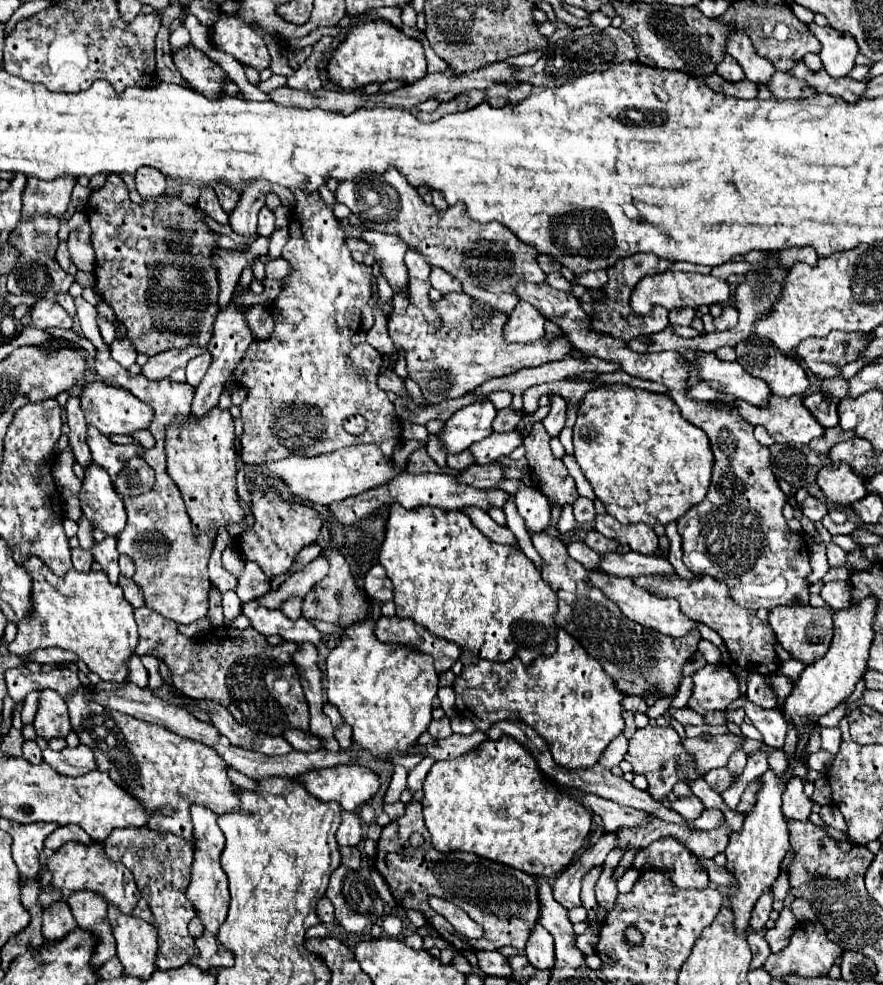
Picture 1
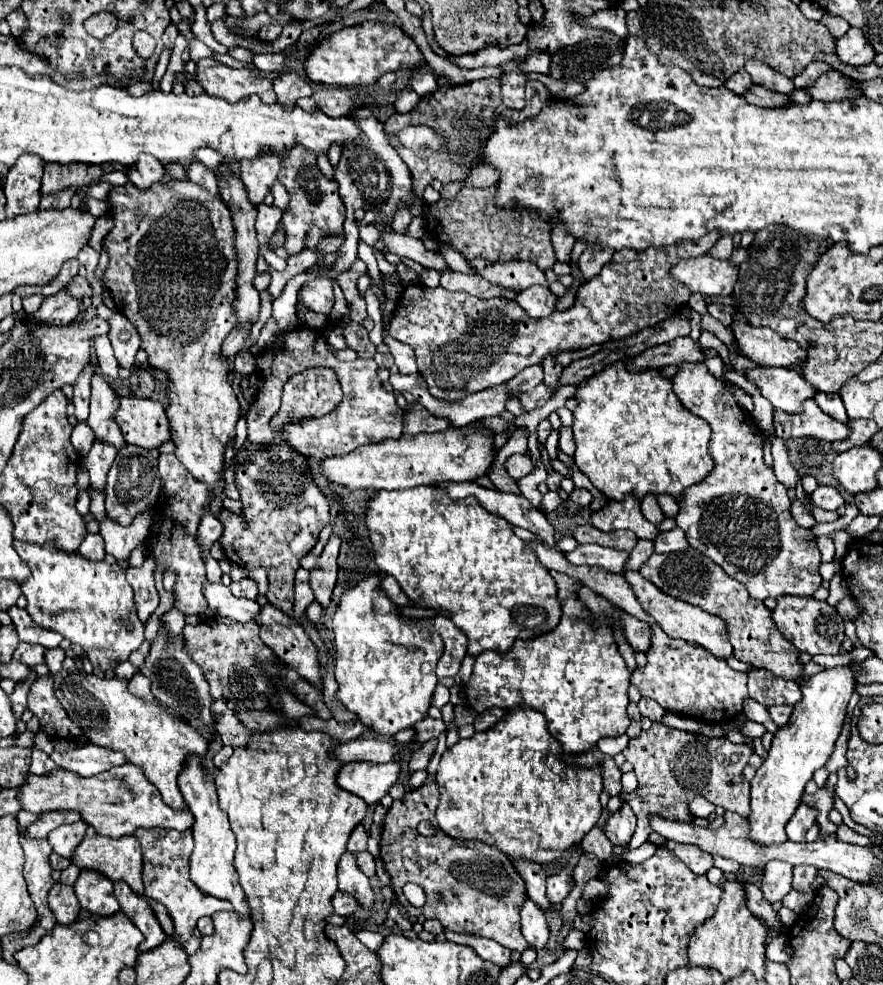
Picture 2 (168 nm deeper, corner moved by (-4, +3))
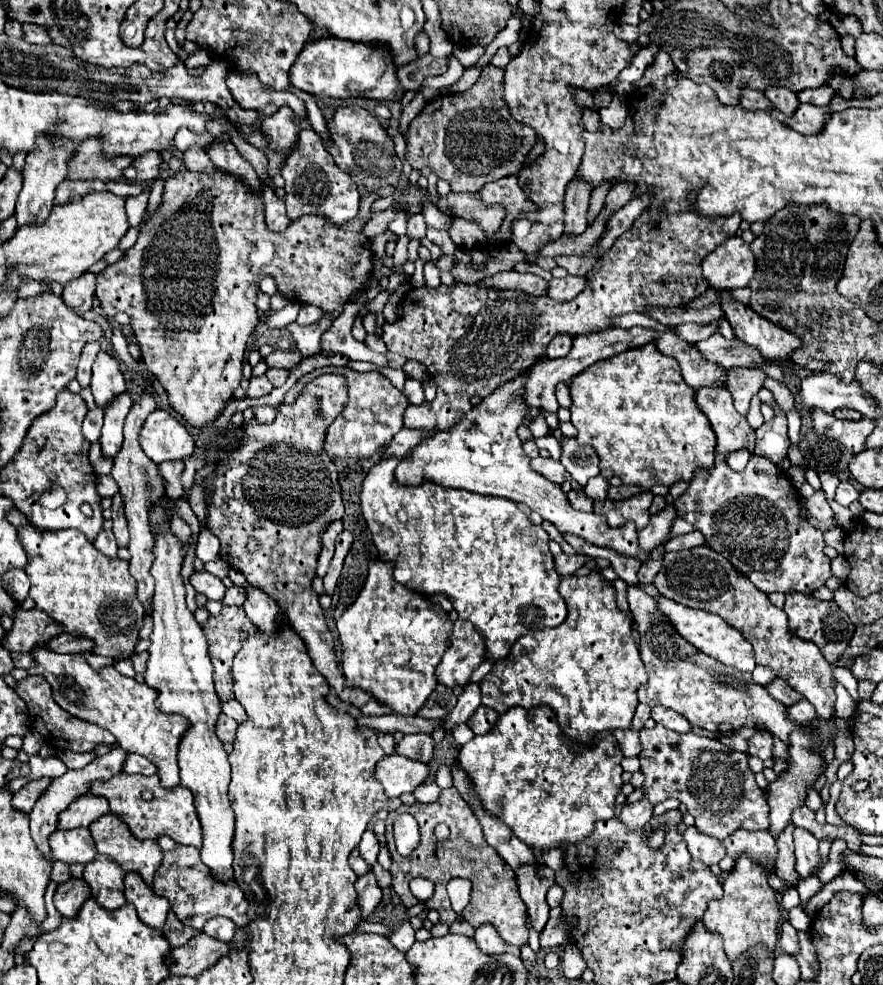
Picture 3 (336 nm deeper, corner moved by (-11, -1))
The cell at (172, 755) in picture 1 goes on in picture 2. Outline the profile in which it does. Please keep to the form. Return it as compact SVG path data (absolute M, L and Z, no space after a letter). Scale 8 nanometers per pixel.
M61 648L45 652L45 664L55 678L55 694L71 720L89 738L89 742L99 744L107 750L123 752L127 762L139 766L147 780L161 792L165 804L175 810L187 808L187 802L177 786L177 778L191 756L203 758L207 754L209 742L191 726L183 724L181 720L175 720L175 716L133 696L127 690L127 680L119 680L113 676L99 678L95 674L75 676L63 670L63 660L65 652Z

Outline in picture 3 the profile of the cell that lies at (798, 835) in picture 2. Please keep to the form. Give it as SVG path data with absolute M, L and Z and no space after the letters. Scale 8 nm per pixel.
M796 828L794 830L794 854L796 854L796 872L798 872L798 878L800 880L806 880L808 876L812 876L820 864L820 854L818 854L818 840L802 830L802 828Z

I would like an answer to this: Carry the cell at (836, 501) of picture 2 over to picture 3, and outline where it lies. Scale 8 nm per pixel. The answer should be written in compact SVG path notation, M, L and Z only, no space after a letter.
M840 482L838 490L836 490L836 502L842 506L850 506L854 500L858 500L858 490L850 484L850 482Z

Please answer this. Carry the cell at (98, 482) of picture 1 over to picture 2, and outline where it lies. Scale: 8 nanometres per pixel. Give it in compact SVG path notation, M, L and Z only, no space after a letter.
M93 442L93 448L85 456L85 468L87 468L89 476L91 476L91 488L93 490L105 492L107 470L115 462L115 456L117 456L117 450L113 446L107 446L107 444L101 444L101 442Z

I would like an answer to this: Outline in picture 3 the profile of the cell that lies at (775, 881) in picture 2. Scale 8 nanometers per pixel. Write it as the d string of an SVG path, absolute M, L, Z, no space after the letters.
M788 822L786 830L776 838L778 846L778 858L776 858L776 874L784 880L798 880L798 874L794 870L794 842L792 842L794 824Z

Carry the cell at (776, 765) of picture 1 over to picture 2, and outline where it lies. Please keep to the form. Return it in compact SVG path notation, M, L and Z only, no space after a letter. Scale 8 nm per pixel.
M659 722L633 738L627 750L623 750L623 756L633 764L639 780L639 790L627 794L625 798L625 802L637 814L637 830L627 844L627 850L635 850L647 842L647 836L651 834L647 814L661 814L671 820L691 820L693 816L687 804L697 794L703 794L715 806L749 816L749 784L743 780L741 772L753 752L755 750L751 744L731 744L725 738L707 738L669 728Z

